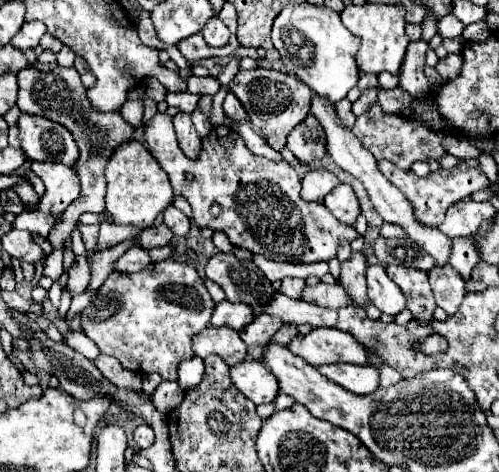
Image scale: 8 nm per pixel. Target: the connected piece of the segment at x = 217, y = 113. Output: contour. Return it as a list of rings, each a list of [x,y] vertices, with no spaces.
[[[222,86],[222,88],[220,88],[220,92],[217,92],[213,96],[212,110],[209,118],[209,121],[213,126],[224,125],[225,113],[223,111],[222,104],[226,94],[228,94],[228,88],[224,88],[224,86]]]

